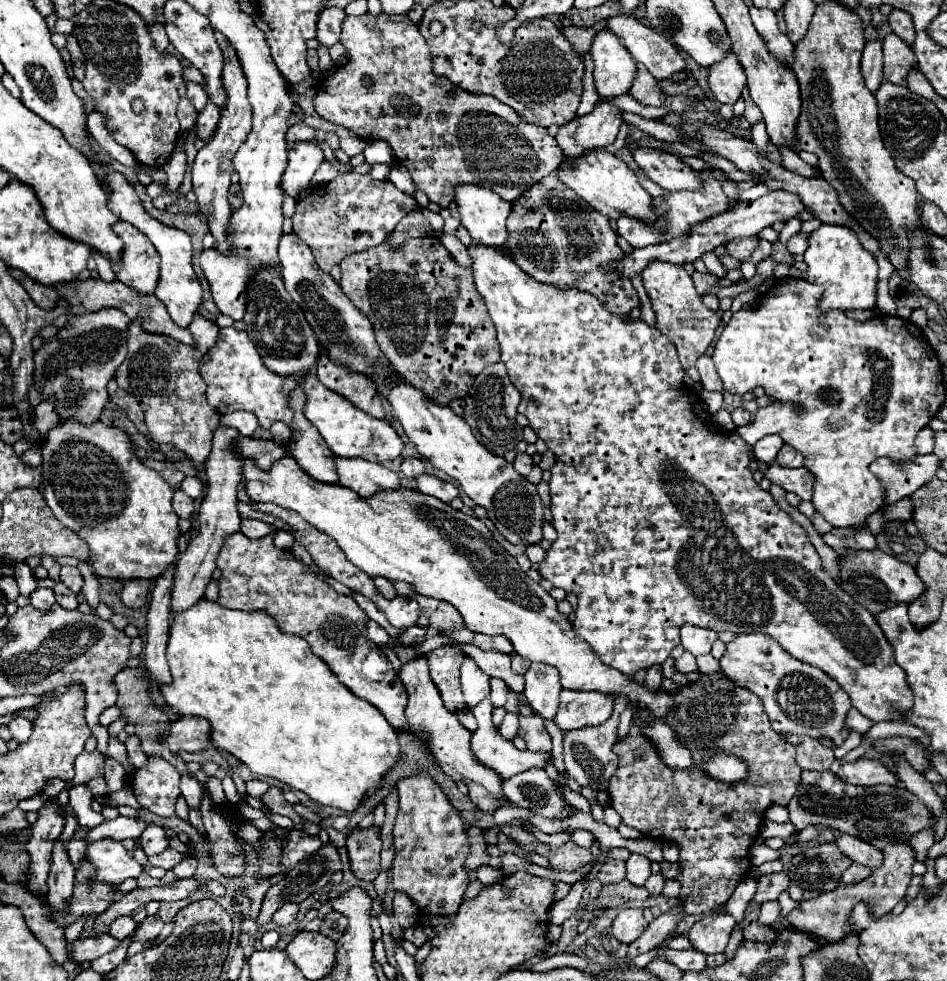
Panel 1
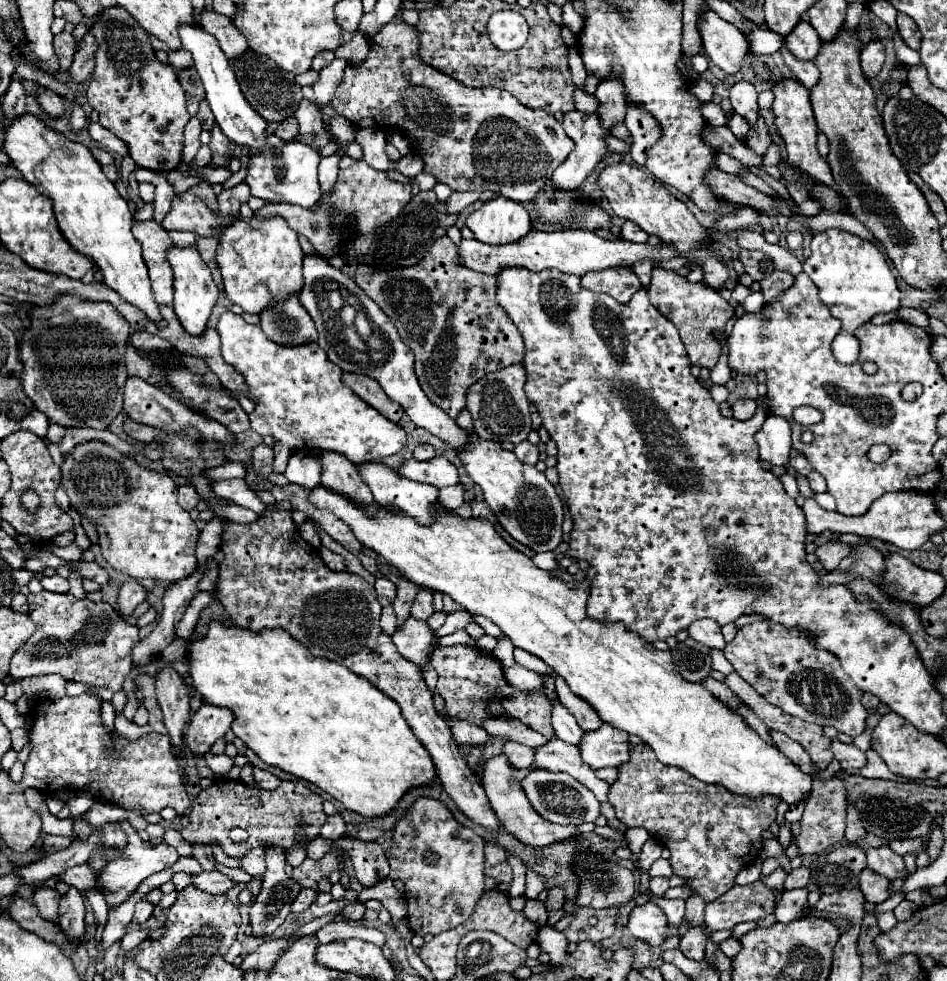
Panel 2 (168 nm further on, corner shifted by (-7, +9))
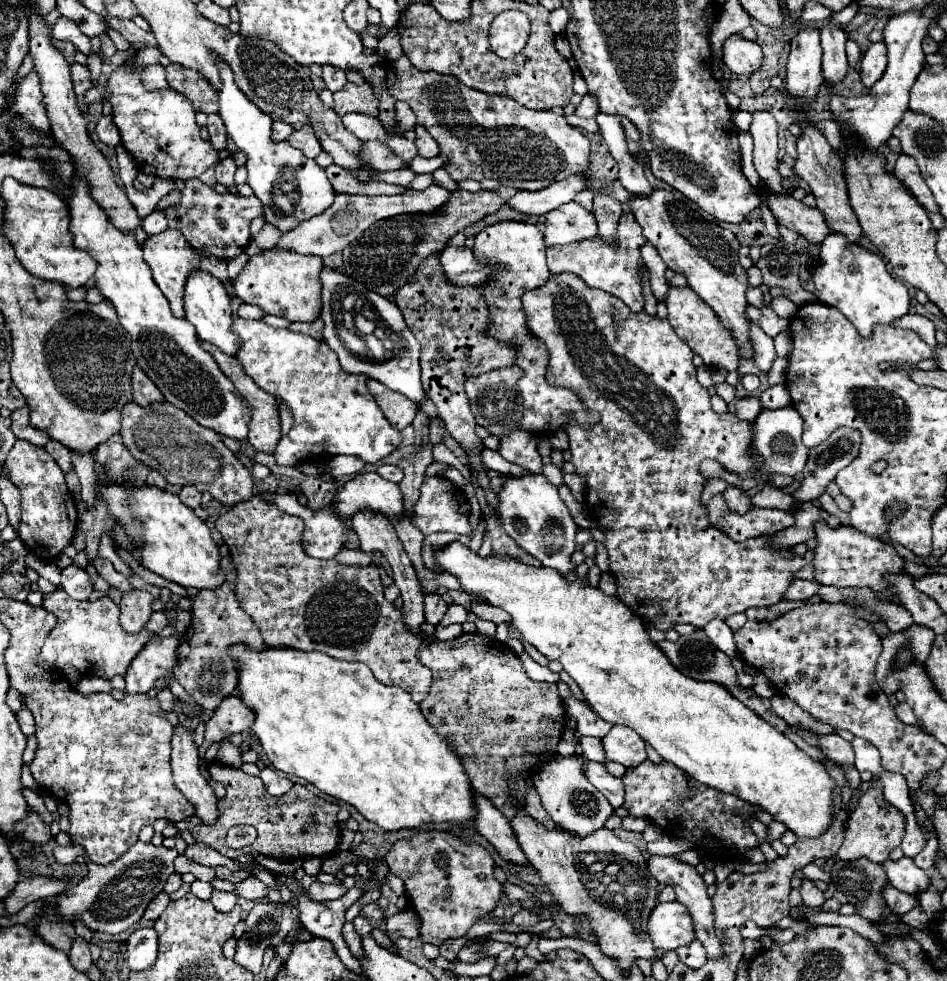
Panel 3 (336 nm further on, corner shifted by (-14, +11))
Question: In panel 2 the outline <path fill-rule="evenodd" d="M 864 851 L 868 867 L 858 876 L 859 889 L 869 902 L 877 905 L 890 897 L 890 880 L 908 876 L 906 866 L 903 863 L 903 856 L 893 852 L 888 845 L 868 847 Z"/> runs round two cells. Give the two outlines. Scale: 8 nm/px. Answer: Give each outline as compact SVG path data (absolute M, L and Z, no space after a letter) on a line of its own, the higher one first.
M888 845L868 847L864 851L867 866L889 881L908 876L905 869L906 866L903 863L903 856L893 852Z
M864 868L860 872L858 879L859 889L863 891L865 898L869 902L877 905L890 897L888 894L890 881L884 878L884 876L881 876L881 874L871 870L871 868Z

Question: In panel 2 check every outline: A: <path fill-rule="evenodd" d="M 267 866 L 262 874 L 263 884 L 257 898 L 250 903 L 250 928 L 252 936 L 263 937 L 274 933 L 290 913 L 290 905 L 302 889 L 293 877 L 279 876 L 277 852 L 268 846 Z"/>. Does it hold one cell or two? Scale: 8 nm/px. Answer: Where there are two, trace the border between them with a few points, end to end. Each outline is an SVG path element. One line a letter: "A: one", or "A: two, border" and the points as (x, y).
A: one

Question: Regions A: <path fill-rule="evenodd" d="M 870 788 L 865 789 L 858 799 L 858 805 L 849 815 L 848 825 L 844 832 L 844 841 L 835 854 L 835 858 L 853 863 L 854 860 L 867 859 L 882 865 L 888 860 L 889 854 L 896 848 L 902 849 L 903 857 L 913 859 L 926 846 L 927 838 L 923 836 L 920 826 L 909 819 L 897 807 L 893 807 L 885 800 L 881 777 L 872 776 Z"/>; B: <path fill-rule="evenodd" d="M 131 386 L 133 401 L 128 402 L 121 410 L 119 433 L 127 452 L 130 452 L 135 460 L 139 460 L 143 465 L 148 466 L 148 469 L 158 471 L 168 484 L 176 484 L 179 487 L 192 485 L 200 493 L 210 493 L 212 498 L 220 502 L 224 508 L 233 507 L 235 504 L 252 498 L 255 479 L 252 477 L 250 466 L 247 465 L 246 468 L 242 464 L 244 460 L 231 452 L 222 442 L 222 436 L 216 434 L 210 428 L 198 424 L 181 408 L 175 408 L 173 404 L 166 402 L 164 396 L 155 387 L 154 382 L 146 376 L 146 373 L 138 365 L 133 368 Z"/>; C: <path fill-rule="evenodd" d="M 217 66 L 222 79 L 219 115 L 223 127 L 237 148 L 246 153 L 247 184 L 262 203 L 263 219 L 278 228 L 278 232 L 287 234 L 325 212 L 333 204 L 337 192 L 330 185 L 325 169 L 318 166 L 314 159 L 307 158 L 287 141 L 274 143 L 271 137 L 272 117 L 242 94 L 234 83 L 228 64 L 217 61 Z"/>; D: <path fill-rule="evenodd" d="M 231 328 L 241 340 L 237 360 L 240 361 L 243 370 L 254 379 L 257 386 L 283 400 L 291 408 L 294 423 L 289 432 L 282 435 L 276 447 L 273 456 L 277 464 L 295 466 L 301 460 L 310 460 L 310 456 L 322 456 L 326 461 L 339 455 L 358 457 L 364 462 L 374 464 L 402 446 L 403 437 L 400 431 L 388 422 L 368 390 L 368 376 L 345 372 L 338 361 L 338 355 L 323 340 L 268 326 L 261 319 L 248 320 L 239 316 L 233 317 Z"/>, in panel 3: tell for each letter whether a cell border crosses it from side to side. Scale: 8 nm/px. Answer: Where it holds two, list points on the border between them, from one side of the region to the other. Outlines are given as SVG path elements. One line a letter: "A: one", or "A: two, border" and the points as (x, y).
A: two, border (908, 818), (904, 832), (899, 846)
B: two, border (132, 401), (141, 405), (165, 401)
C: one
D: one

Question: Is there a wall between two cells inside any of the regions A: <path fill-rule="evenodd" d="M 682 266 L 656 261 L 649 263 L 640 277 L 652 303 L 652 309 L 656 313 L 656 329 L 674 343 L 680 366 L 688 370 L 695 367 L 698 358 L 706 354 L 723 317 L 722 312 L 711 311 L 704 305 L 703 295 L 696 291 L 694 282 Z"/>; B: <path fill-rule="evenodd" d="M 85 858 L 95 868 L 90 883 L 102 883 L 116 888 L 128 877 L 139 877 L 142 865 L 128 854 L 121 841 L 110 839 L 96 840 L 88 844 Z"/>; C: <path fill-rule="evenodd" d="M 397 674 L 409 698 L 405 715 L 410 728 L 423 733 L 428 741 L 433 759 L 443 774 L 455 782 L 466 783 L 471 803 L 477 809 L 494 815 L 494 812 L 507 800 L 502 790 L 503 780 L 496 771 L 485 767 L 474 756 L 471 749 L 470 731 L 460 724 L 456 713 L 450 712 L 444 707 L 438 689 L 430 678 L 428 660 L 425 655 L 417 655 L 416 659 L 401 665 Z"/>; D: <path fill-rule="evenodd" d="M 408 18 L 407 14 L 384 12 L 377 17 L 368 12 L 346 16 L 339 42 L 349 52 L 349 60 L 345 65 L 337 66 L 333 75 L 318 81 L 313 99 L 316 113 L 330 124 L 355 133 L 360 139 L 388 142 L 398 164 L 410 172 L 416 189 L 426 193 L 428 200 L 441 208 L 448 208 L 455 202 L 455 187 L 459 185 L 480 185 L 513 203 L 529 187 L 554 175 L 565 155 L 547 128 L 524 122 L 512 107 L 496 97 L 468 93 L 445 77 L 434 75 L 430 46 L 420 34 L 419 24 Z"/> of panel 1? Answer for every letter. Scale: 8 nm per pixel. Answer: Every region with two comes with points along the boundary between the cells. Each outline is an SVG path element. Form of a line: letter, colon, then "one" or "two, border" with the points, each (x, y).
A: one
B: one
C: one
D: one

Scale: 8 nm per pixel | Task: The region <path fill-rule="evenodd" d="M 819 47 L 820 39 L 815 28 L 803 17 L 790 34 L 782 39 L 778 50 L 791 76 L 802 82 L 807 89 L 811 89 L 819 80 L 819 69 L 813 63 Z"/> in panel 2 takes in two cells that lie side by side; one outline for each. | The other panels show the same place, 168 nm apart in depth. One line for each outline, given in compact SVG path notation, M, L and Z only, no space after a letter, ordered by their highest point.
M805 17L797 23L785 39L787 48L789 48L797 58L813 61L816 53L819 53L819 36L816 34L815 28L811 26Z
M782 39L781 46L778 50L778 54L781 55L783 62L788 67L791 76L794 76L796 80L803 83L803 86L807 89L811 89L812 86L819 80L819 69L812 60L802 60L794 56L793 52L787 48L786 39Z

